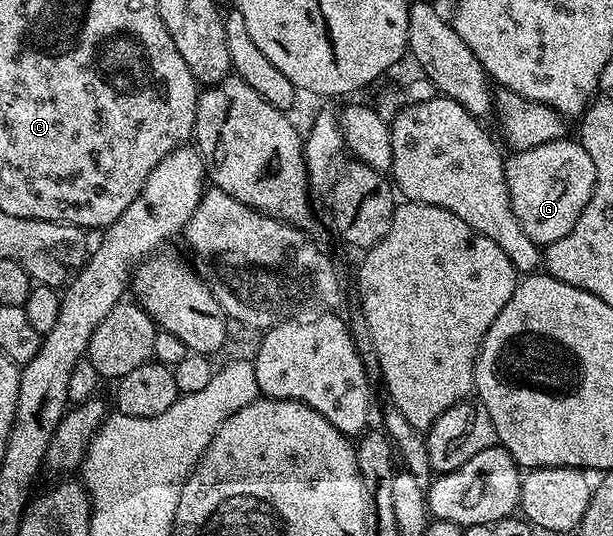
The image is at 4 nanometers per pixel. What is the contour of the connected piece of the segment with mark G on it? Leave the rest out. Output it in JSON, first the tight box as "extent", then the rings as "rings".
{"extent":[505,138,595,248],"rings":[[[560,138],[539,148],[518,150],[505,158],[505,179],[511,196],[511,208],[531,241],[544,248],[555,240],[563,240],[575,220],[587,208],[595,188],[595,164],[580,141]]]}

